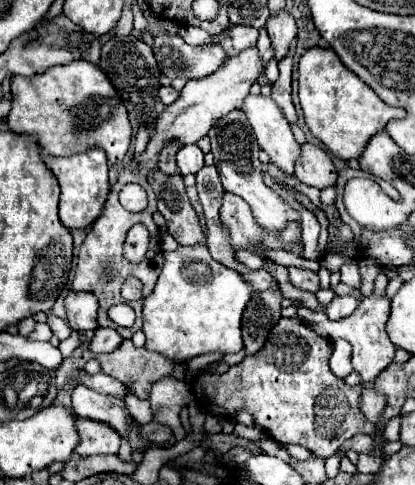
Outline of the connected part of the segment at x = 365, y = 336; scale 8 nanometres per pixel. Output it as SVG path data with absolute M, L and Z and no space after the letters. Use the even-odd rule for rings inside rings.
M374 294L366 296L360 302L360 308L356 308L356 312L352 312L352 316L348 316L344 320L338 320L338 322L328 320L328 316L324 312L316 312L316 310L310 310L306 306L298 308L298 318L306 326L312 326L314 332L318 332L324 338L340 336L340 338L344 338L352 344L352 348L354 348L352 364L354 364L354 370L360 374L360 384L362 384L360 410L376 426L376 432L374 432L374 444L376 446L384 444L384 434L382 434L382 428L380 428L380 420L382 420L382 412L386 408L386 396L374 390L374 380L382 372L382 368L388 368L388 364L394 362L394 352L396 352L396 346L390 342L390 338L386 334L388 316L390 316L390 298L388 296L374 296Z

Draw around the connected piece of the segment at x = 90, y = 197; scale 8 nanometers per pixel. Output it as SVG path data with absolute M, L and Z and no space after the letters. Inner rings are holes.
M92 148L88 152L74 154L68 158L58 158L58 156L50 156L42 152L42 158L60 182L60 188L62 188L60 220L66 224L66 228L86 228L94 220L98 220L100 214L104 212L104 204L110 192L106 154L100 148Z

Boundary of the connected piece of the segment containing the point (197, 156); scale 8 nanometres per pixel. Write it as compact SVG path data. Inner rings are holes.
M196 144L180 148L176 158L178 158L178 170L182 176L184 174L196 174L198 170L204 168L204 152Z

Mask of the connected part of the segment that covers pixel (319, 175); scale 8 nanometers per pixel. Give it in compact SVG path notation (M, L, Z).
M304 144L302 156L296 162L296 178L308 186L324 190L336 184L336 168L322 148Z

